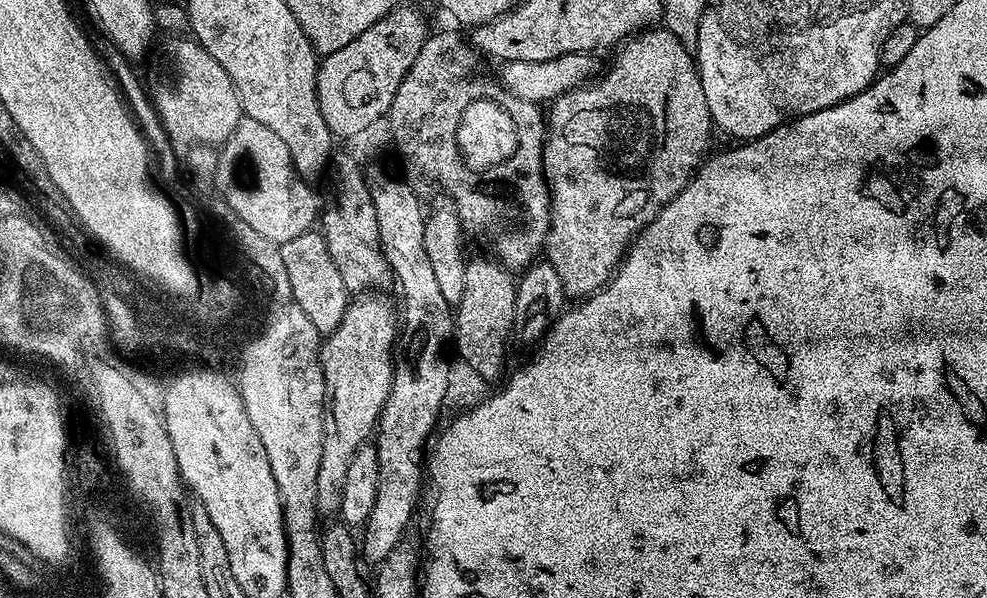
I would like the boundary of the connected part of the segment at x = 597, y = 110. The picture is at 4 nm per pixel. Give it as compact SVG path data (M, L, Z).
M652 26L641 30L623 41L620 53L613 58L613 68L609 72L601 71L591 82L581 84L579 88L557 96L551 101L546 112L546 139L544 141L544 174L548 182L548 191L552 193L552 225L548 237L544 239L543 251L546 258L558 270L562 286L569 297L587 298L593 292L599 292L612 279L620 261L628 250L629 244L639 236L647 224L655 218L666 205L688 185L697 168L700 167L709 151L708 139L714 133L710 106L706 106L706 93L702 91L702 78L696 66L689 45L683 44L668 28Z

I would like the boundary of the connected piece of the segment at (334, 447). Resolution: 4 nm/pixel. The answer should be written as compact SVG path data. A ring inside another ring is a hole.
M384 294L353 299L338 330L327 333L320 345L324 379L324 441L316 479L316 511L321 517L339 513L343 483L352 456L373 435L380 411L390 394L394 345L398 340L398 312Z

